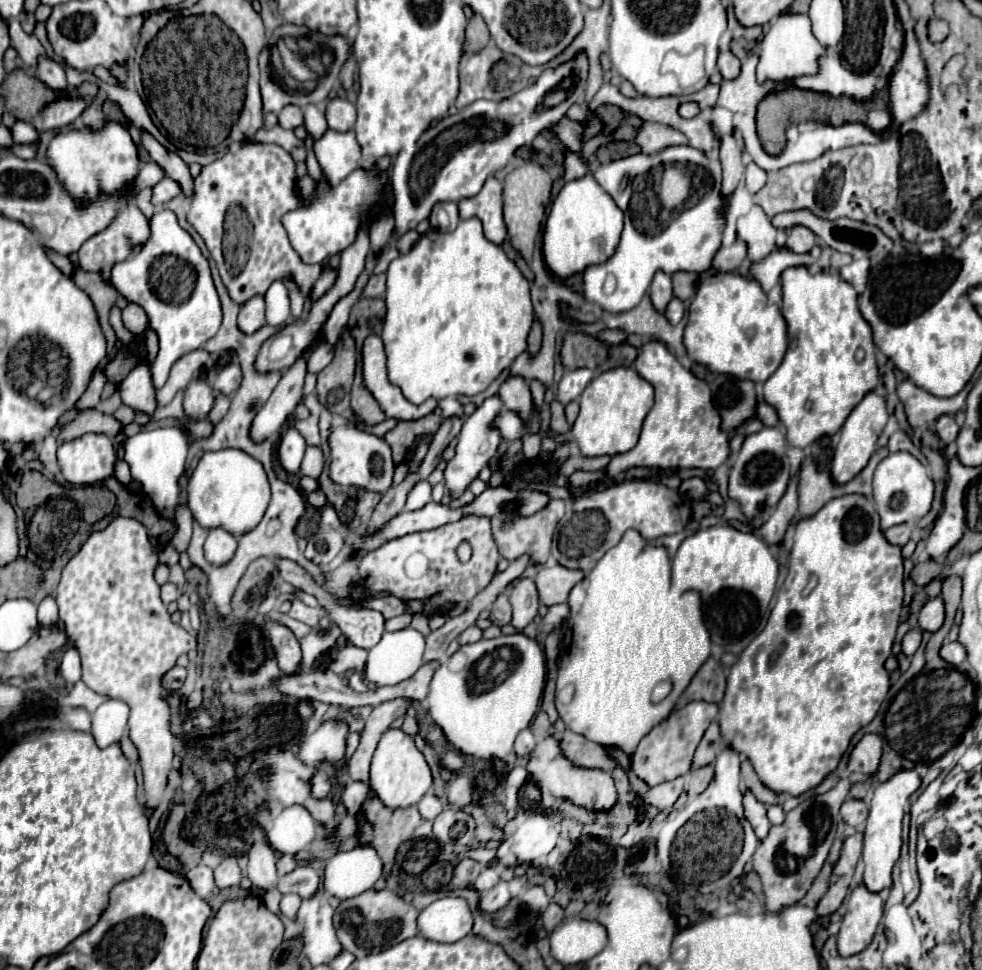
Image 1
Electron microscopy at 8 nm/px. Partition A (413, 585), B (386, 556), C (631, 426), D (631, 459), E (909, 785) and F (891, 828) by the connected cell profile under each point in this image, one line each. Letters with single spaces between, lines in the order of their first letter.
A B
C
D
E F

